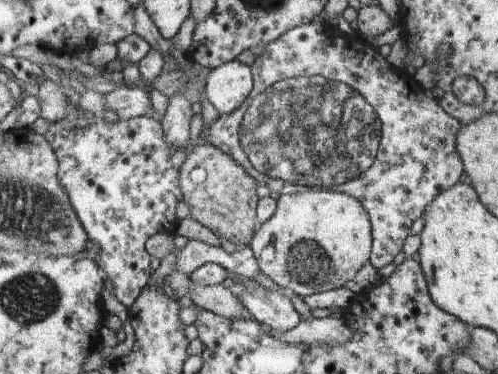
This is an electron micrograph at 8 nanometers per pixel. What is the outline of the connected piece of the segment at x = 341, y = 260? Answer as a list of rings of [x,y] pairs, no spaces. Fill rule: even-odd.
[[[306,189],[277,199],[274,215],[255,233],[251,248],[262,269],[280,287],[289,287],[304,299],[312,294],[332,291],[352,280],[373,252],[373,222],[362,201],[333,189]]]

